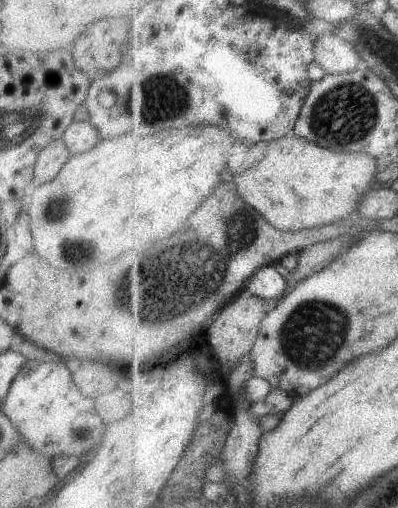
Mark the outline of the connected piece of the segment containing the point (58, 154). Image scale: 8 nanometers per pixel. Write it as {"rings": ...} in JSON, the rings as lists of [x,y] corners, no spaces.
{"rings":[[[61,138],[46,144],[36,156],[31,186],[35,187],[52,180],[69,156],[68,149]]]}

